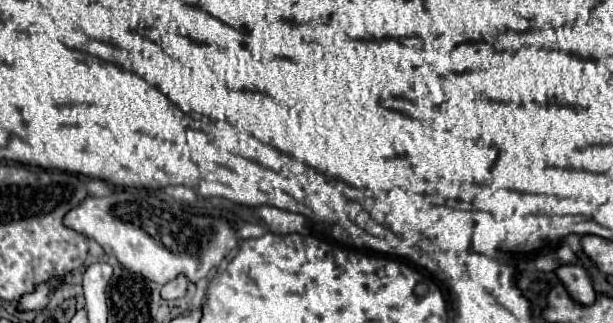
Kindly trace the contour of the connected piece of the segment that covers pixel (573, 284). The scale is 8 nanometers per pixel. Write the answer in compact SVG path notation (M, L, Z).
M563 265L555 273L575 303L581 303L585 307L595 303L595 289L591 285L591 279L587 277L587 271L581 265Z

